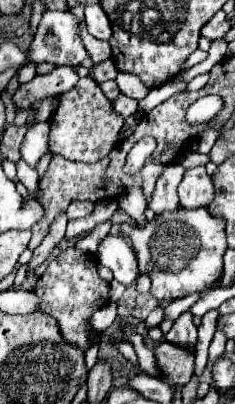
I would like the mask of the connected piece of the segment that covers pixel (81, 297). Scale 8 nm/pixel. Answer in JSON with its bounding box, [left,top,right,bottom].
[32,248,110,352]

